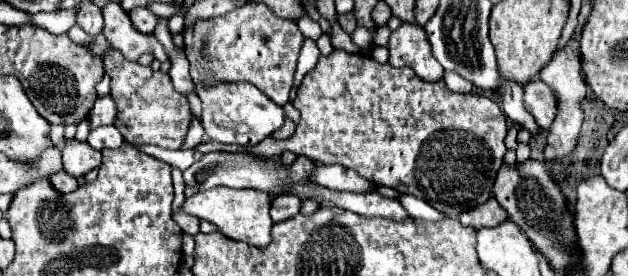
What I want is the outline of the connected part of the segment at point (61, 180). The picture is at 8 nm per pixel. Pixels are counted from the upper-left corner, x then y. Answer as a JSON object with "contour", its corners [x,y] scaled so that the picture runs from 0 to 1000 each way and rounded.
{"contour":[[[97,620],[97,627],[84,634],[84,641],[81,641],[81,670],[84,670],[84,685],[88,685],[88,692],[94,692],[97,707],[113,699],[113,692],[119,692],[119,685],[123,685],[123,656],[119,656],[113,634],[107,634],[104,620]]]}

